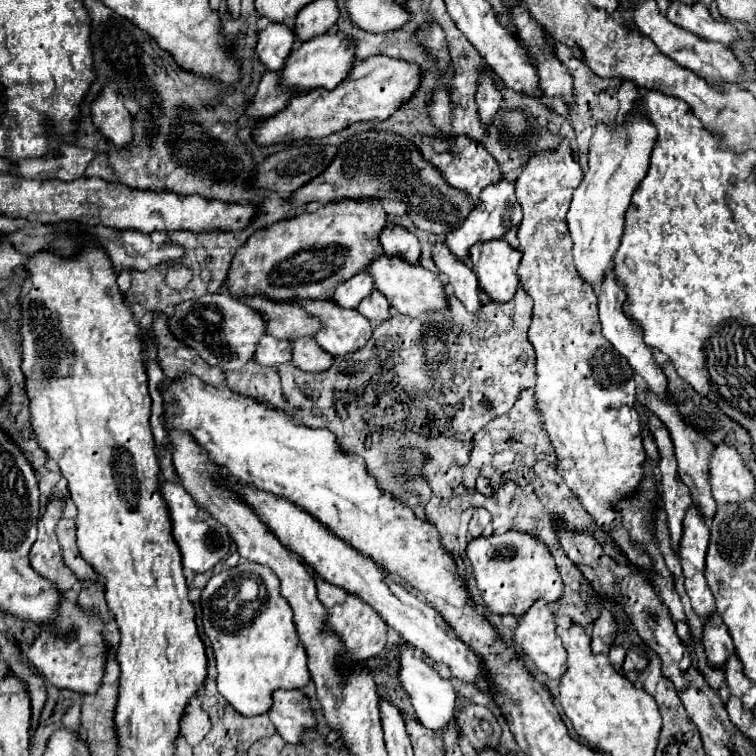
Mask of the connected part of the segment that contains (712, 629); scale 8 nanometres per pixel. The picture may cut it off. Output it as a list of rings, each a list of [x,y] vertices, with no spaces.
[[[713,614],[705,622],[703,630],[703,646],[707,654],[707,662],[711,668],[723,668],[729,654],[733,654],[733,644],[727,628],[723,626],[723,620],[719,620],[717,614]]]

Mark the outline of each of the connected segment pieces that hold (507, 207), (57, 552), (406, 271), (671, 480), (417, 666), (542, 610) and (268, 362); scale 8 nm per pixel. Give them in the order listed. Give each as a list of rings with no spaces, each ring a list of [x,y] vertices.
[[[501,180],[493,186],[487,186],[481,196],[479,196],[479,204],[475,206],[475,210],[467,216],[467,220],[463,222],[463,226],[459,226],[457,230],[453,230],[451,234],[447,234],[447,248],[461,260],[465,262],[467,256],[469,256],[469,248],[477,242],[487,242],[487,240],[495,240],[495,238],[501,238],[507,230],[515,228],[519,222],[521,222],[521,206],[515,198],[515,182],[509,182],[509,180]]]
[[[63,498],[49,500],[43,518],[39,520],[39,536],[37,536],[35,544],[31,546],[29,562],[31,562],[31,568],[39,576],[51,580],[61,592],[67,592],[77,582],[77,576],[63,562],[61,548],[55,538],[55,526],[61,520],[63,510],[65,510]]]
[[[379,256],[375,258],[367,272],[373,276],[375,280],[375,288],[387,296],[389,304],[393,308],[397,308],[397,312],[405,314],[405,316],[423,316],[427,312],[439,312],[443,316],[447,316],[449,312],[449,298],[445,294],[443,284],[437,280],[437,276],[421,266],[413,266],[397,256]]]
[[[649,414],[649,430],[653,432],[653,438],[659,448],[659,470],[661,470],[661,500],[663,508],[667,512],[667,526],[669,526],[669,536],[671,536],[671,548],[677,552],[679,550],[679,540],[683,534],[683,518],[685,510],[691,506],[691,496],[689,488],[681,482],[677,474],[677,460],[673,452],[673,440],[663,426],[663,422],[655,416]]]
[[[399,642],[397,652],[399,652],[399,682],[401,682],[401,688],[409,694],[419,722],[429,730],[441,730],[453,718],[455,690],[451,680],[441,678],[439,672],[429,662],[425,662],[423,658],[417,658],[415,648],[409,646],[407,642]]]
[[[537,600],[527,614],[517,618],[513,642],[531,658],[539,672],[553,680],[563,676],[567,668],[565,648],[555,632],[555,620],[545,600]]]
[[[265,334],[265,336],[259,338],[253,360],[259,362],[261,366],[277,366],[277,364],[289,362],[291,360],[289,342],[287,340],[277,340],[277,338]]]

